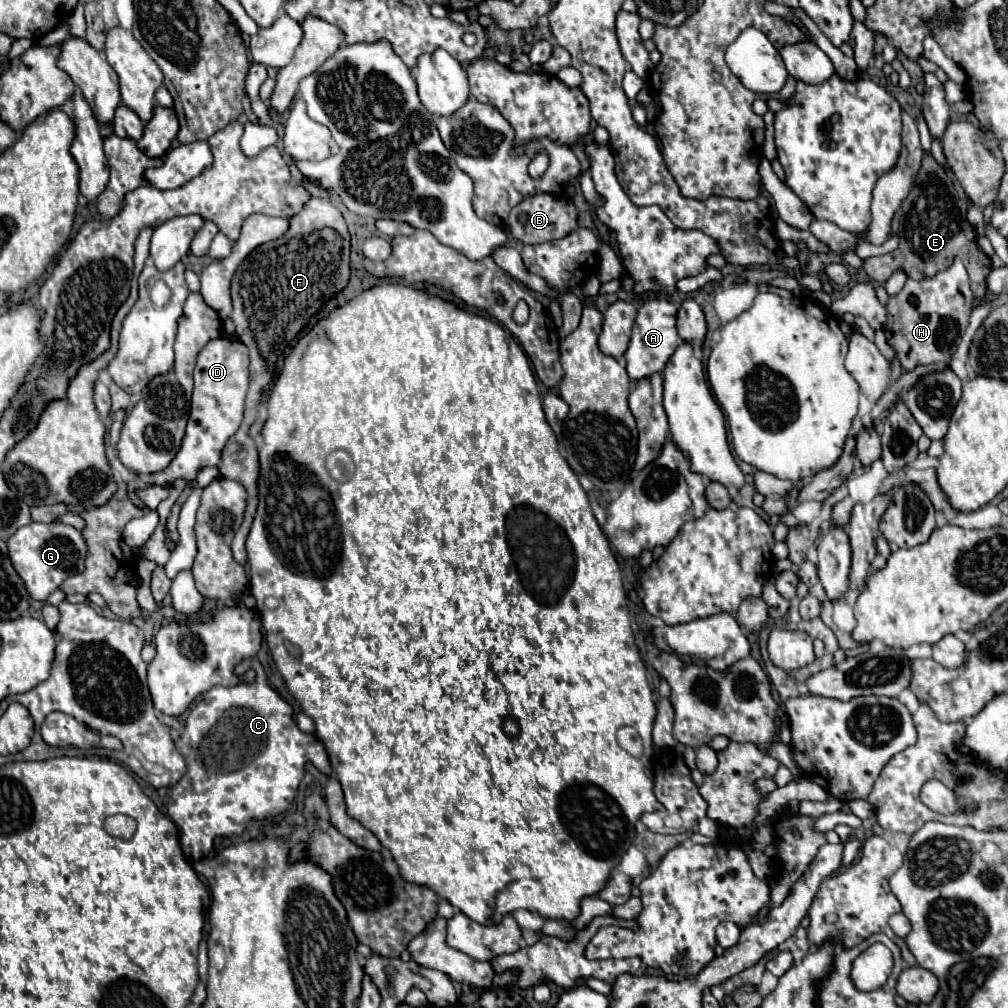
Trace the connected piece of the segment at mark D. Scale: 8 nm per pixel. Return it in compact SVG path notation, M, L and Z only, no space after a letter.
M233 338L211 340L199 352L195 374L193 374L195 386L193 386L193 398L191 398L191 416L187 422L181 448L165 470L161 470L159 474L149 474L149 480L153 484L171 486L175 480L191 482L195 480L201 468L219 464L225 442L237 432L243 420L245 394L247 394L247 384L249 384L247 366L249 366L247 346L243 346L243 342L233 340Z

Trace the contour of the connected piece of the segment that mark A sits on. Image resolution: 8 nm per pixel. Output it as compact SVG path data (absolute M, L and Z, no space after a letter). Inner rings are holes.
M663 296L647 298L641 304L641 308L637 310L631 342L629 342L629 348L625 352L627 372L633 380L641 380L645 376L651 376L653 372L661 372L665 368L669 356L681 344L681 338L679 338L677 328L675 328L675 316L677 316L677 306Z

